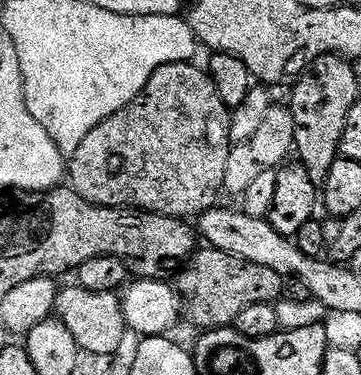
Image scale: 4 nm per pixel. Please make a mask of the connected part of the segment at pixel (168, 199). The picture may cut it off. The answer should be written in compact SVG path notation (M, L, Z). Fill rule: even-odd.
M192 61L172 63L155 69L151 81L147 81L147 85L130 103L123 109L119 109L119 113L107 117L107 121L95 125L95 129L91 129L91 133L87 133L87 137L83 137L83 145L79 145L79 149L75 149L75 153L67 163L68 186L72 187L75 193L79 193L79 197L83 197L97 207L128 207L138 211L153 211L156 215L169 215L173 219L182 221L192 220L194 217L203 214L204 211L209 211L211 208L218 206L220 199L217 198L223 195L227 157L231 150L229 142L231 111L230 108L223 105L223 97L219 97L208 70L201 68L200 71L196 65L197 63Z

